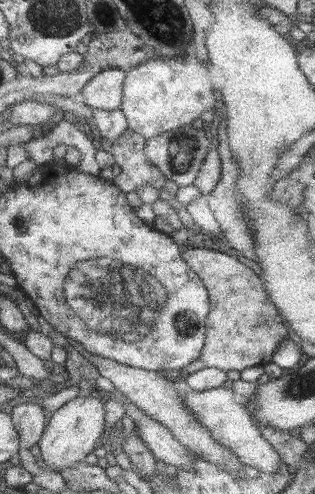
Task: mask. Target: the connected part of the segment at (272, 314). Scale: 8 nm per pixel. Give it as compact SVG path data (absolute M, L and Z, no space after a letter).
M192 241L184 249L183 255L185 262L200 276L200 279L204 281L205 287L208 288L211 312L207 322L208 329L206 331L205 348L200 358L183 368L179 372L179 376L186 378L192 373L201 371L201 369L206 367L218 367L223 369L223 371L243 371L247 367L255 367L255 365L263 366L273 362L279 345L284 340L289 340L289 329L283 323L284 319L281 318L281 314L269 298L259 275L234 256L227 255L227 253L219 250L198 246L195 241Z

